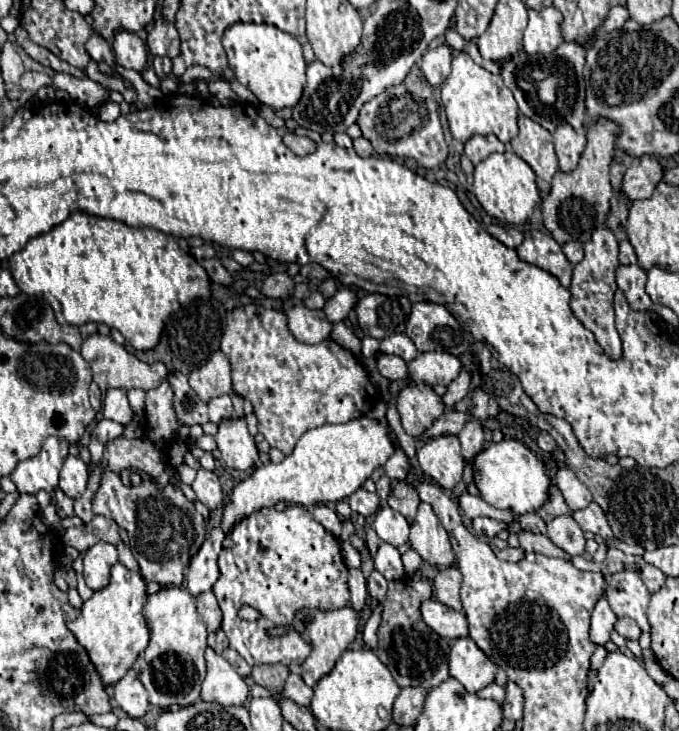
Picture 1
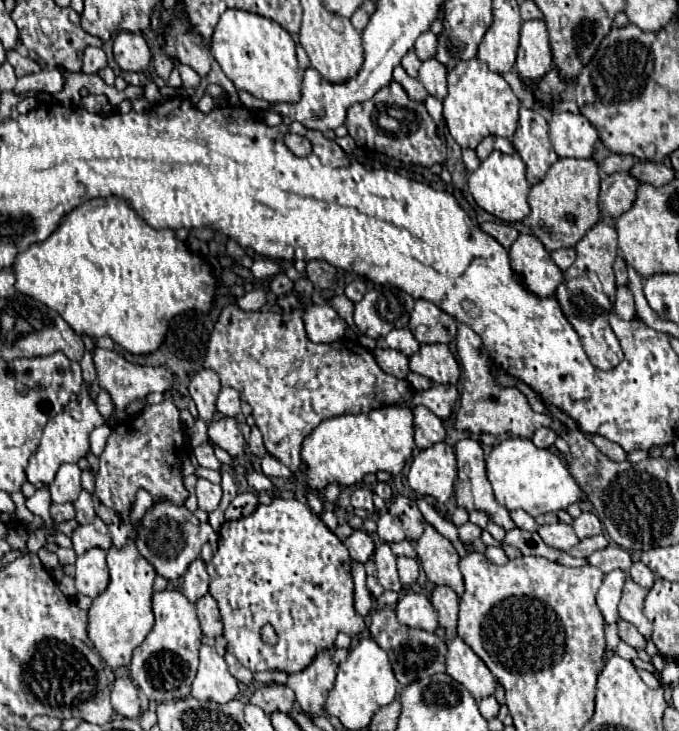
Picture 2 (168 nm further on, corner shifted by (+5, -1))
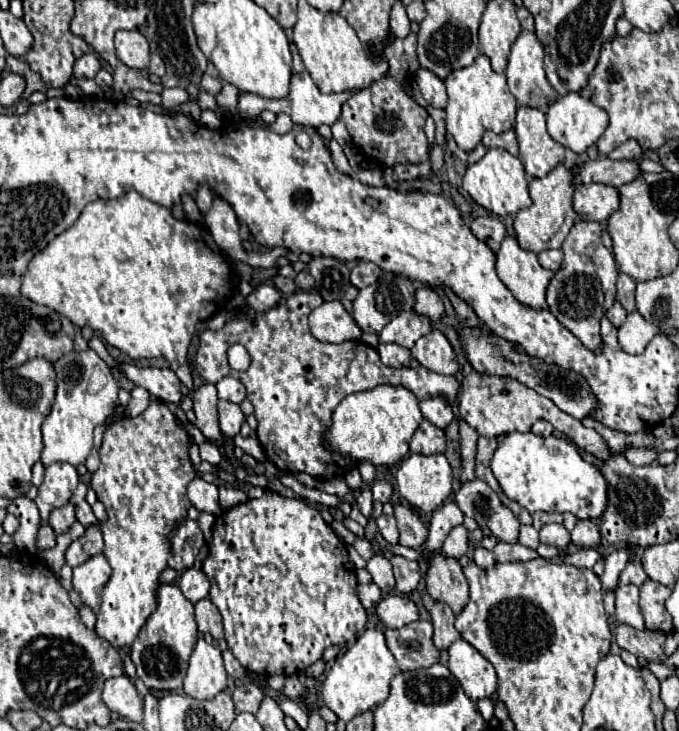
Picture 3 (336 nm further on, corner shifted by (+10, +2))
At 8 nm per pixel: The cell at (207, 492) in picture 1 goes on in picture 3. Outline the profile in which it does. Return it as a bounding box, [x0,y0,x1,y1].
[189,478,221,514]

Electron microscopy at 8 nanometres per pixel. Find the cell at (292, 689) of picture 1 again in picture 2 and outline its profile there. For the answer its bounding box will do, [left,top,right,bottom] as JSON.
[250,683,296,715]

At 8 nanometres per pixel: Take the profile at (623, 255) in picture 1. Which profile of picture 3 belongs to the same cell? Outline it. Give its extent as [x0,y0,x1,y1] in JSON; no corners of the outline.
[617,272,635,314]

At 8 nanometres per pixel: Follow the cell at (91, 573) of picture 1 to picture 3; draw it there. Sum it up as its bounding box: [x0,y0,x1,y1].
[73,554,111,614]

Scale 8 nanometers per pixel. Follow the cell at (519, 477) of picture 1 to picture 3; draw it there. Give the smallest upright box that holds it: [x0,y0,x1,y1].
[491,432,607,520]

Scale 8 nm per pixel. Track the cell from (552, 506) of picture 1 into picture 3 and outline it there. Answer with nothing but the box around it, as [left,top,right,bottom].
[533,512,563,530]

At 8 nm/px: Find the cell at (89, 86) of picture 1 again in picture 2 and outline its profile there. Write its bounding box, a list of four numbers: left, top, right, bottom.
[14,69,65,93]

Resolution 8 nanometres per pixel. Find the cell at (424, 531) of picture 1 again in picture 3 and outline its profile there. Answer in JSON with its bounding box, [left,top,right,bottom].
[427,552,469,614]

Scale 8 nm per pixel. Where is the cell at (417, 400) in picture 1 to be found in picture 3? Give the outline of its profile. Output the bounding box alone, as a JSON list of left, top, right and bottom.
[409,420,445,456]

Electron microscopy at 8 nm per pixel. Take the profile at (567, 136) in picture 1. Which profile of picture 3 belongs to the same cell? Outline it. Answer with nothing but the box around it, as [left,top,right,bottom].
[547,92,609,154]

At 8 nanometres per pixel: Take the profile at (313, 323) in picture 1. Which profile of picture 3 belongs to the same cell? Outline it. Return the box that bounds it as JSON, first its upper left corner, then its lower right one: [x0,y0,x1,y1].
[309,300,361,344]

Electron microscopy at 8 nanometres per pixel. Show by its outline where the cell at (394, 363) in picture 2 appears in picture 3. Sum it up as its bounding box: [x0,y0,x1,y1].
[377,344,411,368]

